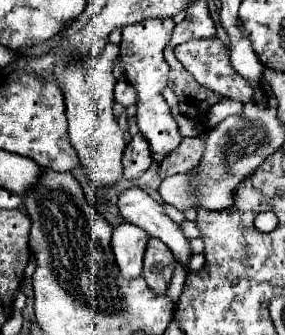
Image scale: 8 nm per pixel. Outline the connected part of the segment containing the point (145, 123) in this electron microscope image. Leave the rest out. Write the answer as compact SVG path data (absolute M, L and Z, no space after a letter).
M150 17L146 21L128 25L122 29L122 41L120 41L120 61L124 65L124 75L126 81L136 89L138 93L138 113L136 113L136 121L140 127L140 133L148 139L150 149L152 149L152 157L154 161L160 161L160 157L166 157L168 151L176 149L176 145L180 145L182 135L178 131L178 123L170 113L170 107L166 105L162 91L168 87L168 63L162 55L166 43L170 41L174 29L174 21L172 19L156 19Z

